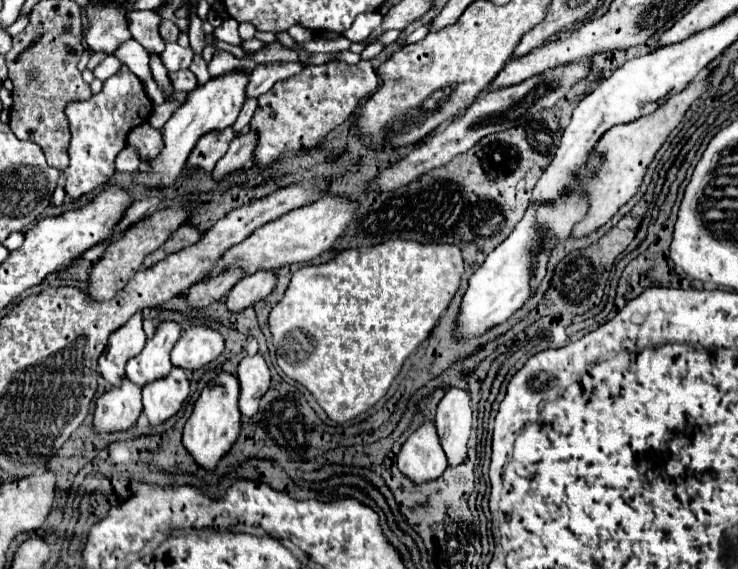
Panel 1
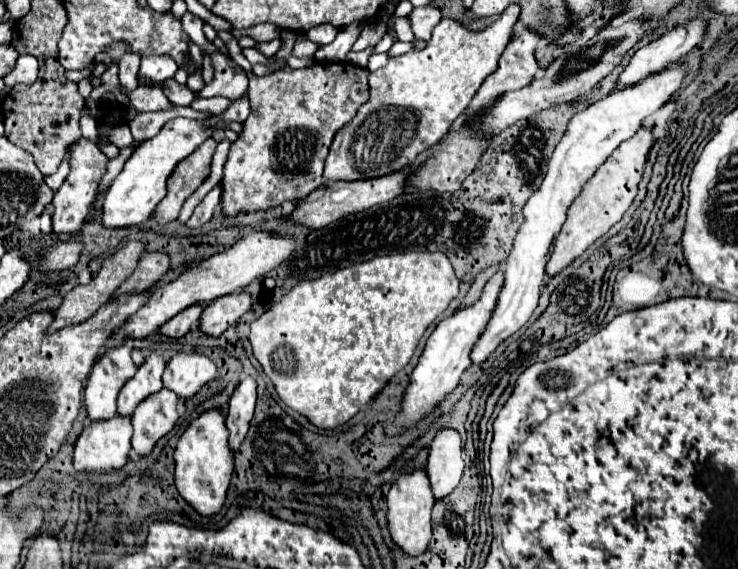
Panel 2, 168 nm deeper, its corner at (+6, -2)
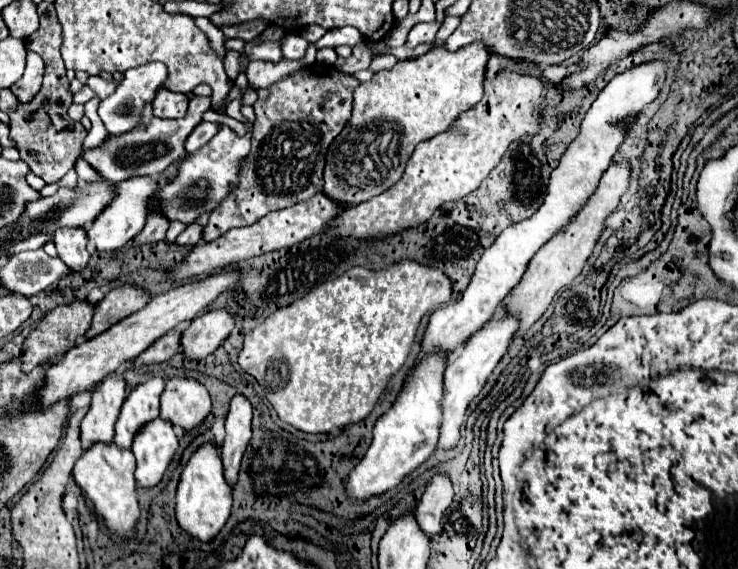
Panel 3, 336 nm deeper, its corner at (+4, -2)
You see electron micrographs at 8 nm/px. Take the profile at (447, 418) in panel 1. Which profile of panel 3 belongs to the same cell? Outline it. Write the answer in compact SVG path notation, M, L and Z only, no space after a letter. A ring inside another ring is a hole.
M436 474L432 484L426 488L422 500L418 502L418 506L414 510L416 522L428 538L432 538L440 532L440 520L442 520L446 508L452 504L452 498L454 498L454 486L452 486L450 478Z

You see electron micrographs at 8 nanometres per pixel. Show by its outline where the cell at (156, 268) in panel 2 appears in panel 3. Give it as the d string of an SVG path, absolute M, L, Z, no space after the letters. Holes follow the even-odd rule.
M120 286L110 290L104 300L98 304L96 314L92 318L92 324L86 332L86 340L102 334L104 330L108 330L110 326L118 324L120 320L124 320L126 316L130 316L132 312L142 310L142 306L150 300L150 296L136 288L136 286Z

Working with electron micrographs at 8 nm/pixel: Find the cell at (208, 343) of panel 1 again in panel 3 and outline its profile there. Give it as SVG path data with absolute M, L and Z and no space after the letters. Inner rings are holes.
M172 378L166 382L166 388L160 398L160 418L170 422L172 426L180 426L184 432L192 432L194 428L198 428L204 422L204 418L210 414L210 410L212 410L212 402L210 402L208 390L202 384L198 384L196 380Z

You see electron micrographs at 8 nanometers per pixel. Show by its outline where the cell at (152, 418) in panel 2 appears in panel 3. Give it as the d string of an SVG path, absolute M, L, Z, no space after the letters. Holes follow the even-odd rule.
M162 418L148 422L132 444L132 454L136 458L138 486L154 488L156 484L160 484L176 450L178 450L178 438L172 426Z

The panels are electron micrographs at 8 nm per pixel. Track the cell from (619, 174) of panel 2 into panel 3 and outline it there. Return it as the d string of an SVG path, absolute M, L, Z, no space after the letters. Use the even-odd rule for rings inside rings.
M626 162L612 164L604 172L604 176L602 176L602 180L598 184L596 194L592 194L592 198L588 200L588 204L572 218L572 222L566 228L566 232L554 236L530 260L530 264L528 264L522 280L514 286L514 290L504 300L504 310L518 320L516 336L522 336L546 312L546 308L550 306L550 302L556 296L556 292L560 288L564 288L566 284L570 284L582 272L586 260L592 254L592 248L594 248L596 240L600 238L600 234L604 230L606 218L616 210L616 206L620 202L620 196L628 190L628 178L630 178L630 168L628 168Z

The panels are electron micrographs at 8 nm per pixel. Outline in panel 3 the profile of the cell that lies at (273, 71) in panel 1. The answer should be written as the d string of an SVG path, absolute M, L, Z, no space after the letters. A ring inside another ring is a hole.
M200 122L200 126L196 126L196 130L192 130L192 134L188 136L188 142L184 144L184 150L186 154L192 154L196 152L198 148L202 148L218 130L218 124L212 124L212 122Z

